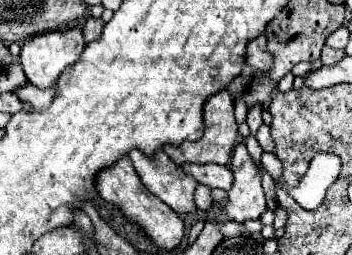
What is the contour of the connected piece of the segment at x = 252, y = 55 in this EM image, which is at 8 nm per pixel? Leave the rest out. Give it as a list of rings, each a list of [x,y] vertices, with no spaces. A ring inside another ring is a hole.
[[[266,36],[254,38],[254,40],[248,44],[246,62],[248,62],[254,70],[258,70],[258,72],[270,70],[270,62],[274,62],[274,58],[270,58],[270,52],[266,50]]]

